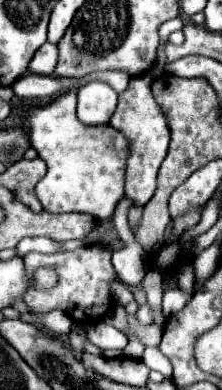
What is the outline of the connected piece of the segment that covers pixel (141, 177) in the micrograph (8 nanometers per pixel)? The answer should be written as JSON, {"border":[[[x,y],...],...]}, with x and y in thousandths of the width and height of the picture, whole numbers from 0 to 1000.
{"border":[[[689,177],[689,182],[662,182],[653,192],[590,197],[572,228],[554,238],[536,238],[536,269],[500,300],[500,321],[527,336],[545,336],[590,367],[590,397],[572,408],[563,505],[617,531],[644,531],[680,510],[698,474],[707,474],[698,469],[707,433],[752,392],[752,356],[761,356],[752,305],[680,244],[680,213],[716,192],[734,192],[734,177]]]}

